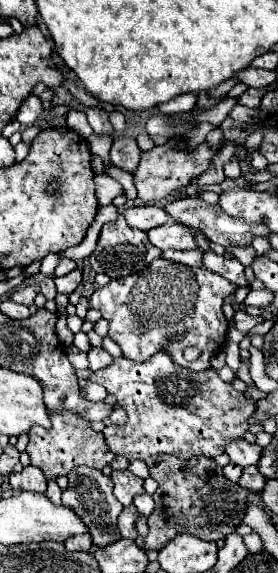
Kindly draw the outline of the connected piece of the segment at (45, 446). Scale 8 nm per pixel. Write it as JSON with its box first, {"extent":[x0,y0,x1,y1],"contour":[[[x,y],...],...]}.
{"extent":[26,412,114,480],"contour":[[[72,412],[50,414],[50,420],[52,420],[50,430],[32,426],[32,432],[28,432],[30,442],[26,446],[26,452],[30,454],[32,464],[38,466],[48,480],[56,480],[58,476],[68,476],[68,472],[72,472],[72,468],[76,466],[88,466],[88,468],[102,470],[114,460],[114,454],[108,450],[104,442],[104,434],[96,434],[90,428],[88,420],[82,420]]]}

